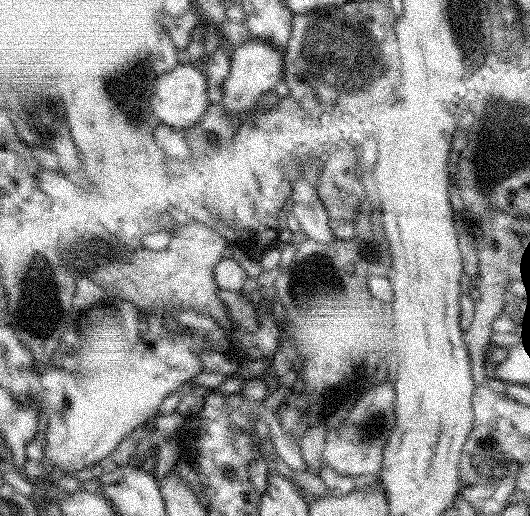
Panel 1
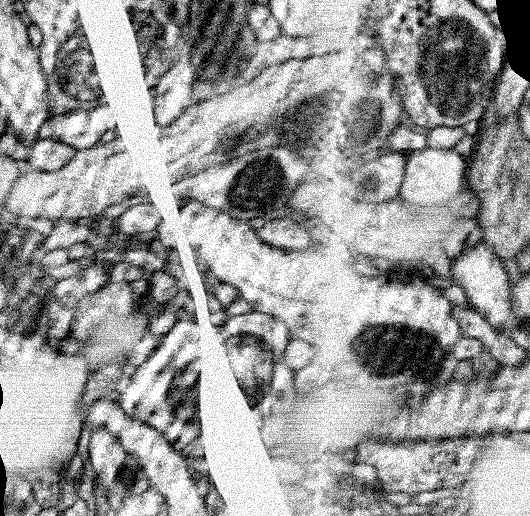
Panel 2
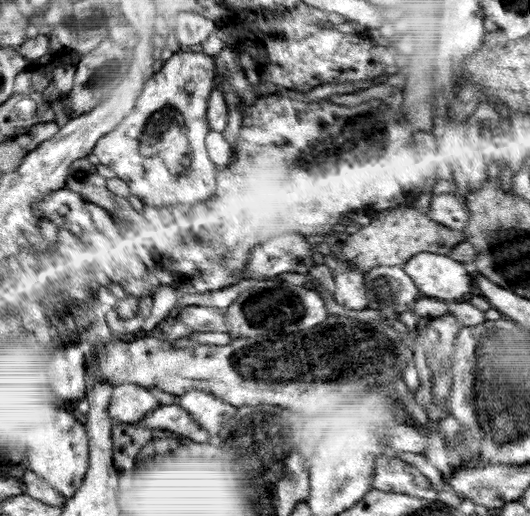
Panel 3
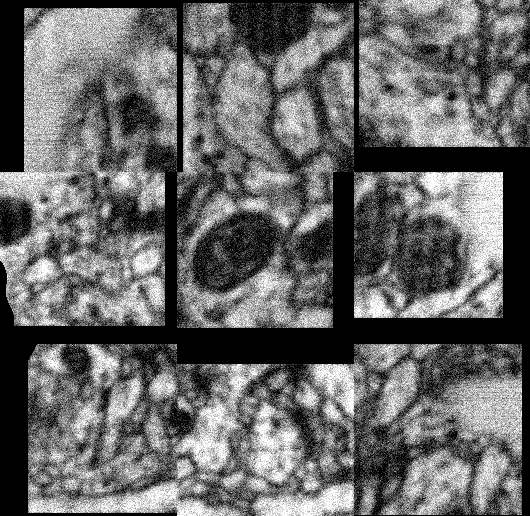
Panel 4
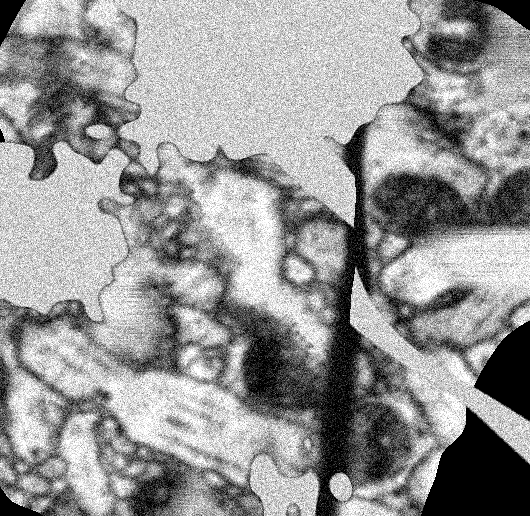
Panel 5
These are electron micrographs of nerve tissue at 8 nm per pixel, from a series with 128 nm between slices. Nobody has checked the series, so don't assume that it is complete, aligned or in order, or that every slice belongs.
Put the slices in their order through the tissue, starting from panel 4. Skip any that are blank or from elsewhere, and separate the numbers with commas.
4, 3, 2, 5, 1

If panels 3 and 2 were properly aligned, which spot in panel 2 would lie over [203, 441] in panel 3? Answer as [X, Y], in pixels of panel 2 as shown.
[170, 74]

